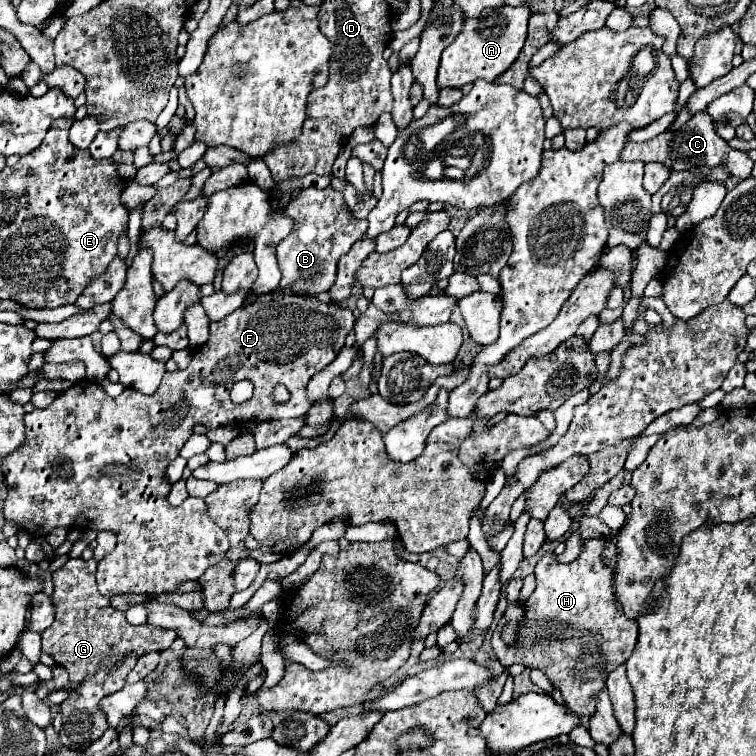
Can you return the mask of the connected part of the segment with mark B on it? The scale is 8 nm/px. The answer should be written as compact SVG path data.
M333 188L301 190L301 194L287 204L285 214L295 222L295 226L277 246L277 262L283 274L279 286L293 286L295 294L319 294L329 290L337 272L337 258L347 254L349 248L363 238L367 220L349 216L342 192Z

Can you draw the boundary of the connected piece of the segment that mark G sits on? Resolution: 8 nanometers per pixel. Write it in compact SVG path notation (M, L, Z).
M69 558L69 562L55 570L53 576L53 594L51 594L51 602L55 606L55 620L53 624L41 634L43 638L43 652L47 652L59 666L63 666L69 672L69 682L71 686L77 686L85 676L93 674L93 670L97 670L97 666L113 666L113 662L117 662L117 658L121 658L121 654L127 652L135 652L137 656L149 652L149 650L167 650L173 640L177 638L177 634L173 634L173 630L165 630L159 626L131 626L125 618L125 612L113 608L109 604L109 600L105 596L99 594L97 590L97 582L95 582L95 570L97 570L97 562L89 560L85 562L83 558Z

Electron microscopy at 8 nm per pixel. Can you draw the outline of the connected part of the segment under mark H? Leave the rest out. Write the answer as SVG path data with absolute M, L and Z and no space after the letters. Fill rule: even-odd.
M585 540L579 558L569 564L557 562L555 552L547 552L545 556L541 556L541 560L537 562L537 588L523 604L525 618L519 624L517 642L507 644L501 636L503 628L507 624L505 616L501 616L497 630L493 632L493 638L491 638L491 648L497 656L497 660L501 662L501 666L507 668L511 664L523 664L531 670L539 668L547 676L547 680L555 688L561 690L565 706L569 710L573 710L577 716L593 714L593 694L597 694L597 690L601 690L605 686L605 682L607 682L605 670L609 674L613 668L623 664L631 656L635 642L637 642L637 622L625 618L621 604L615 597L613 574L601 562L603 548L605 548L605 540Z

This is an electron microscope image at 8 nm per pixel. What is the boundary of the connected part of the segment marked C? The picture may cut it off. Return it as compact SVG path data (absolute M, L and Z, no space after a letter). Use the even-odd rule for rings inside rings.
M707 112L695 114L685 126L681 126L681 130L663 132L663 134L655 136L653 140L647 140L647 142L625 144L625 148L621 152L621 160L641 160L641 162L653 162L655 160L655 162L661 162L663 166L667 166L671 170L697 170L697 168L707 168L707 166L721 164L741 180L745 180L751 174L751 168L753 168L753 160L749 158L747 152L731 148L717 134L717 130L713 126L713 120L709 118Z

